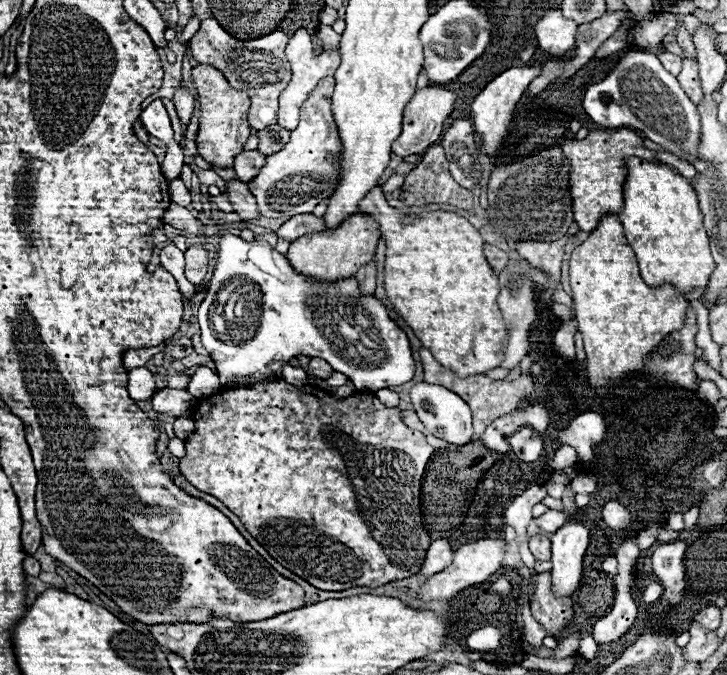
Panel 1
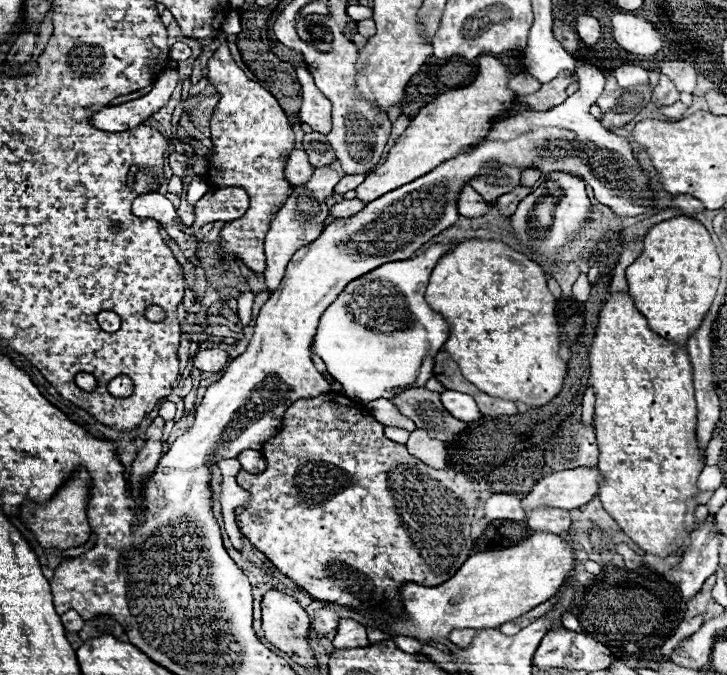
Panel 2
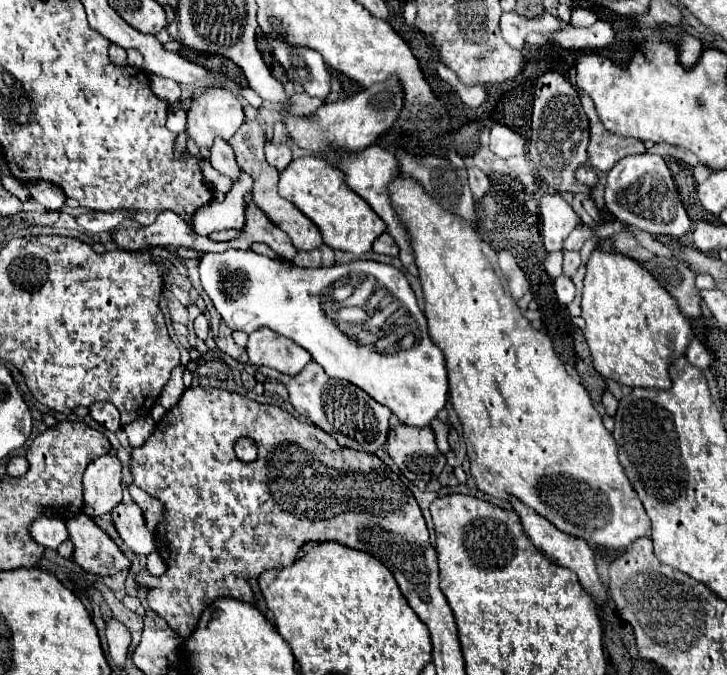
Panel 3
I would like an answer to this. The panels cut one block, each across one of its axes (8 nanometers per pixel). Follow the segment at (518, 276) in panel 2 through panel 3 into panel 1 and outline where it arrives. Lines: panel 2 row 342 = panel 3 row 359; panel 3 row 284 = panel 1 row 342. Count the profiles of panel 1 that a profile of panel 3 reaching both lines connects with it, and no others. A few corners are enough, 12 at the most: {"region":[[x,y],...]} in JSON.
{"region":[[362,210],[388,300],[444,368],[498,368],[508,330],[484,240],[452,212]]}

